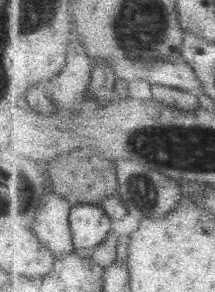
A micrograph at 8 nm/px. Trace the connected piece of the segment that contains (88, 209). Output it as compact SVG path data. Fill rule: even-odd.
M76 204L72 208L71 224L75 247L92 252L119 228L102 204Z

